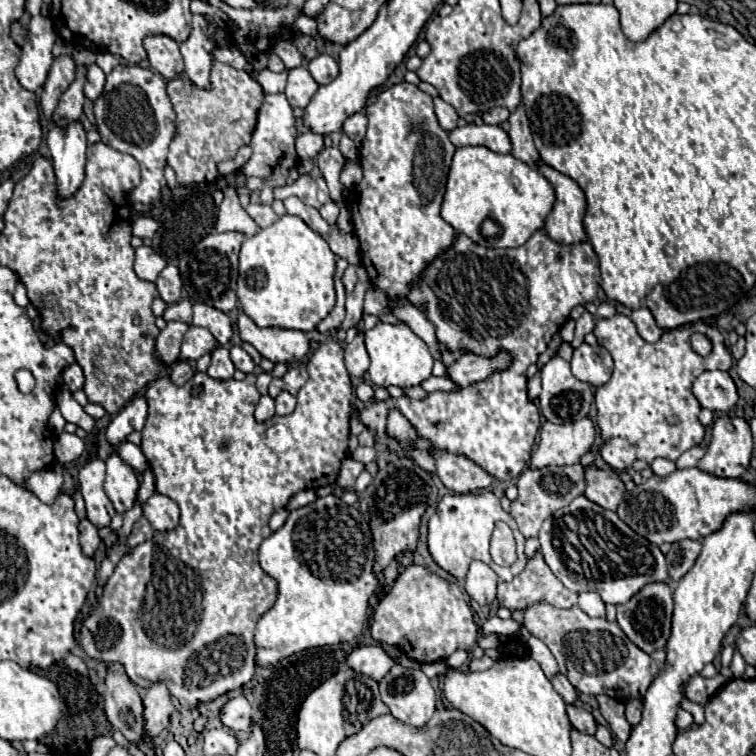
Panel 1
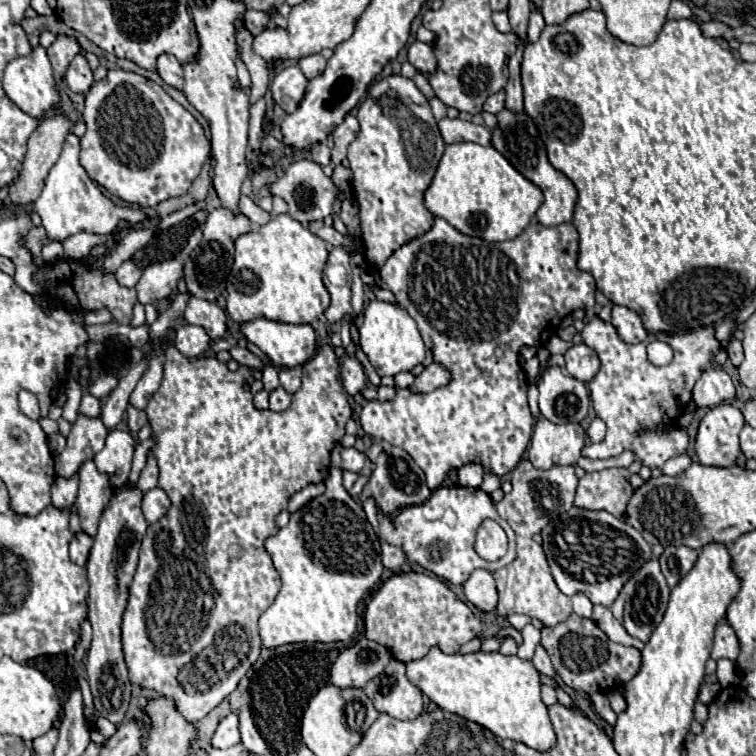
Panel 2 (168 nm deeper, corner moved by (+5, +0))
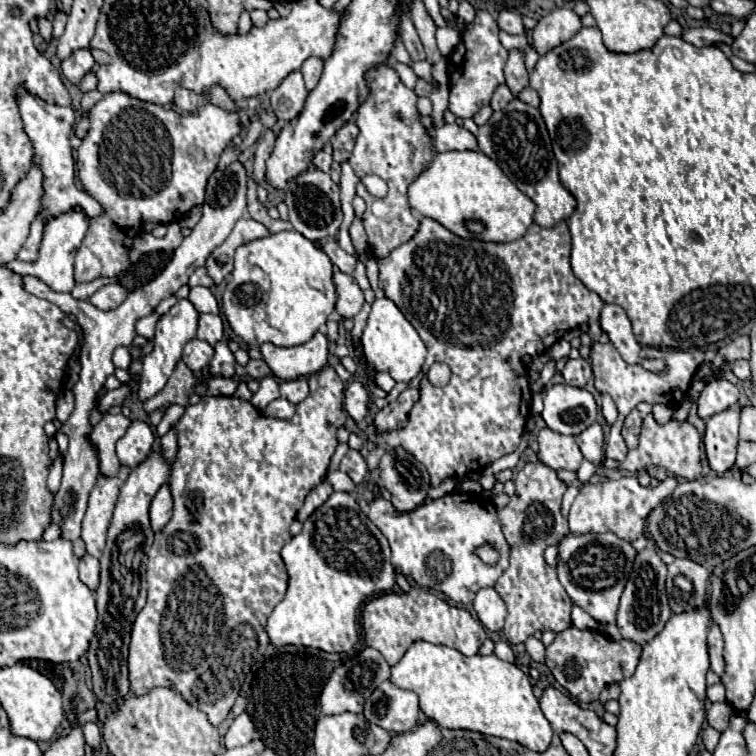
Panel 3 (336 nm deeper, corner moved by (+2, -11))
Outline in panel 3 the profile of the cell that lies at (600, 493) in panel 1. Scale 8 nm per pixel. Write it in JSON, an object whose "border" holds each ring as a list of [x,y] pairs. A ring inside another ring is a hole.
{"border":[[[625,475],[625,477],[619,477],[619,479],[609,479],[609,481],[603,481],[603,483],[585,483],[581,487],[581,493],[577,495],[577,499],[571,505],[569,529],[575,535],[579,535],[579,533],[605,533],[605,531],[613,531],[621,539],[633,541],[639,535],[647,535],[645,533],[645,517],[647,517],[647,513],[657,503],[661,503],[667,495],[671,495],[671,491],[677,485],[679,485],[679,481],[673,475],[669,475],[665,481],[661,481],[653,489],[641,487],[637,483],[635,475]]]}

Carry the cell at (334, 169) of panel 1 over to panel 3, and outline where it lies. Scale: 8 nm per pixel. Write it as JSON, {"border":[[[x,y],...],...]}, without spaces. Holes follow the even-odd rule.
{"border":[[[319,151],[319,153],[315,155],[315,159],[313,159],[313,165],[315,165],[317,169],[329,173],[329,169],[331,169],[331,153],[327,153],[327,151]]]}

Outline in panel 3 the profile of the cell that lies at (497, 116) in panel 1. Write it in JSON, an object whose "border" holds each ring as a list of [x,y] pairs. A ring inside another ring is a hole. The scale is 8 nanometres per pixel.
{"border":[[[503,85],[503,87],[497,87],[497,91],[495,91],[495,95],[493,95],[493,99],[491,99],[491,107],[493,107],[493,111],[501,111],[507,103],[511,103],[515,97],[511,95],[511,91],[509,91],[509,87],[507,85]]]}

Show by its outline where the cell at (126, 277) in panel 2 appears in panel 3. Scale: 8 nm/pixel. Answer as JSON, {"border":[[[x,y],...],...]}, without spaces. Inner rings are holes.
{"border":[[[115,283],[115,285],[101,287],[97,293],[93,293],[93,297],[89,301],[95,307],[107,311],[107,309],[115,309],[117,305],[121,305],[125,297],[127,297],[127,289],[121,283]]]}

